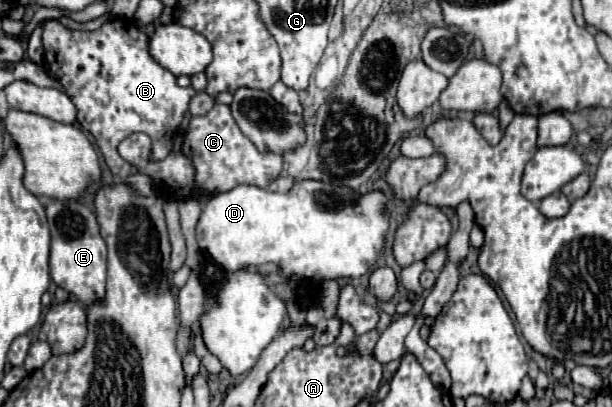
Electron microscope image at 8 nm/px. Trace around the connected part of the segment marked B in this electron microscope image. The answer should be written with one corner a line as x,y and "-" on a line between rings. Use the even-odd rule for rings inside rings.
51,18
51,20
45,20
45,26
43,26
43,48
45,48
45,64
51,72
51,76
65,88
67,96
73,100
73,104
81,112
81,126
95,136
95,142
97,142
99,150
103,152
109,170
115,176
125,180
127,176
137,172
117,152
119,142
123,138
127,138
129,134
145,132
147,136
151,136
153,160
163,160
171,152
173,138
187,112
189,100
197,92
191,86
179,88
177,78
153,60
153,56
149,54
149,36
143,34
131,20
111,18
101,28
93,30
93,32
85,32
85,30
69,30
59,20

